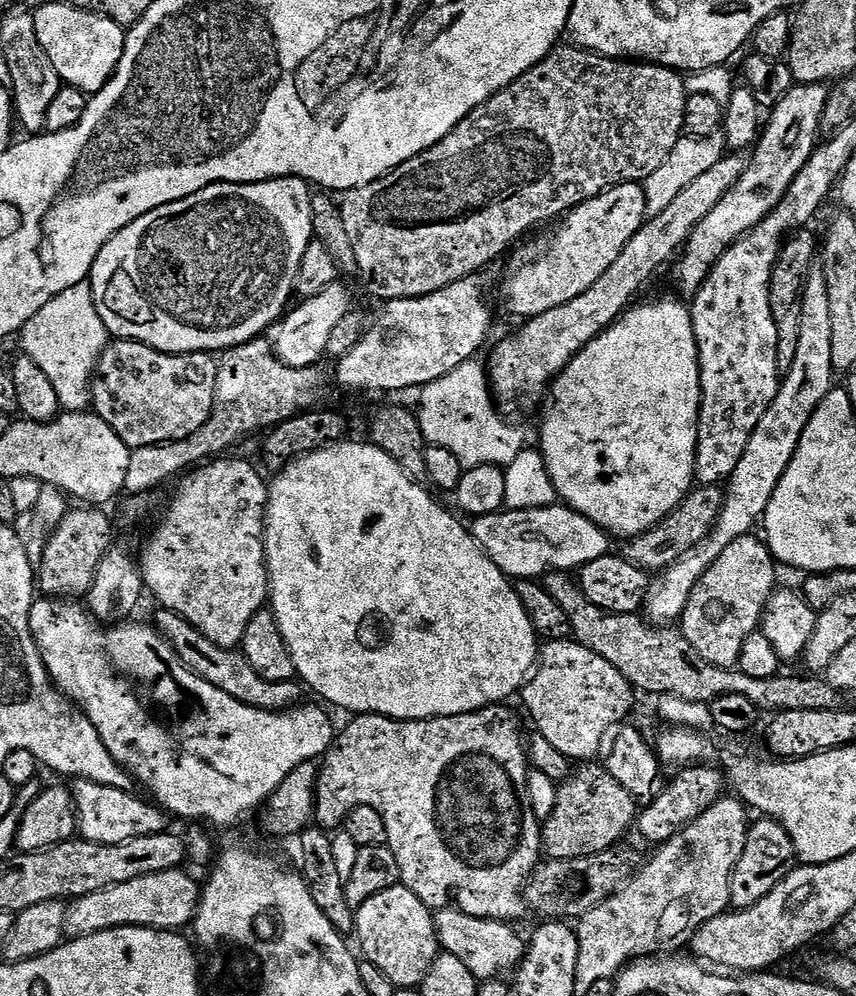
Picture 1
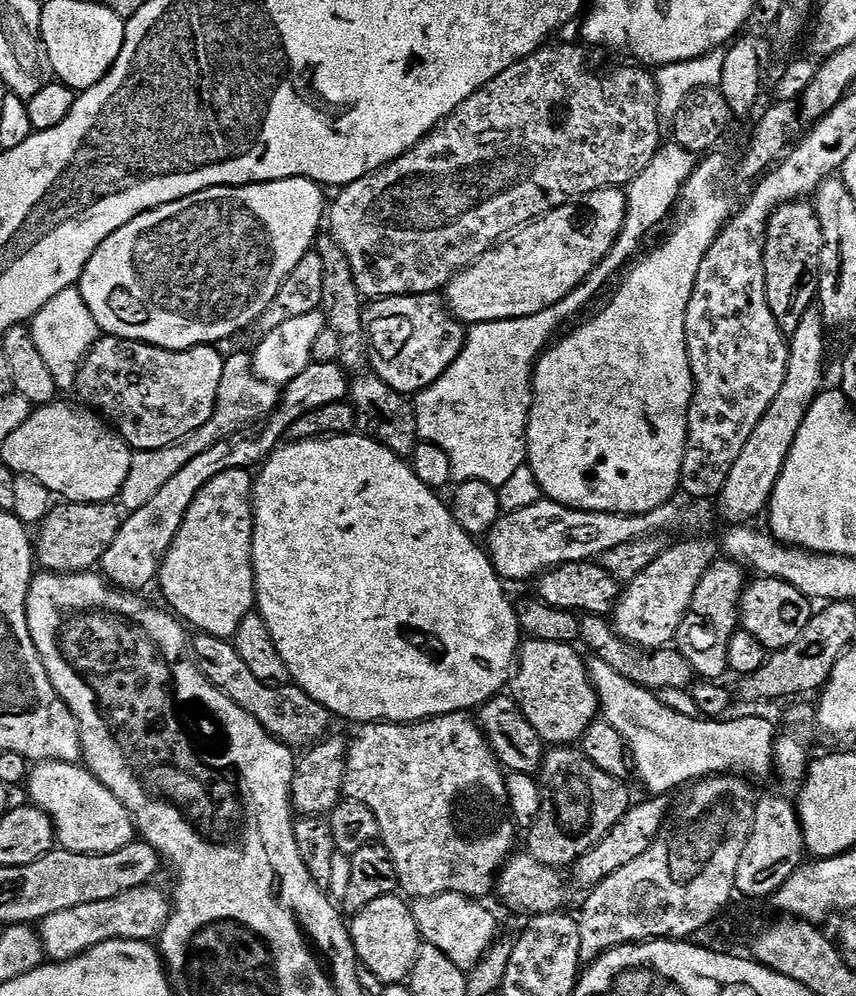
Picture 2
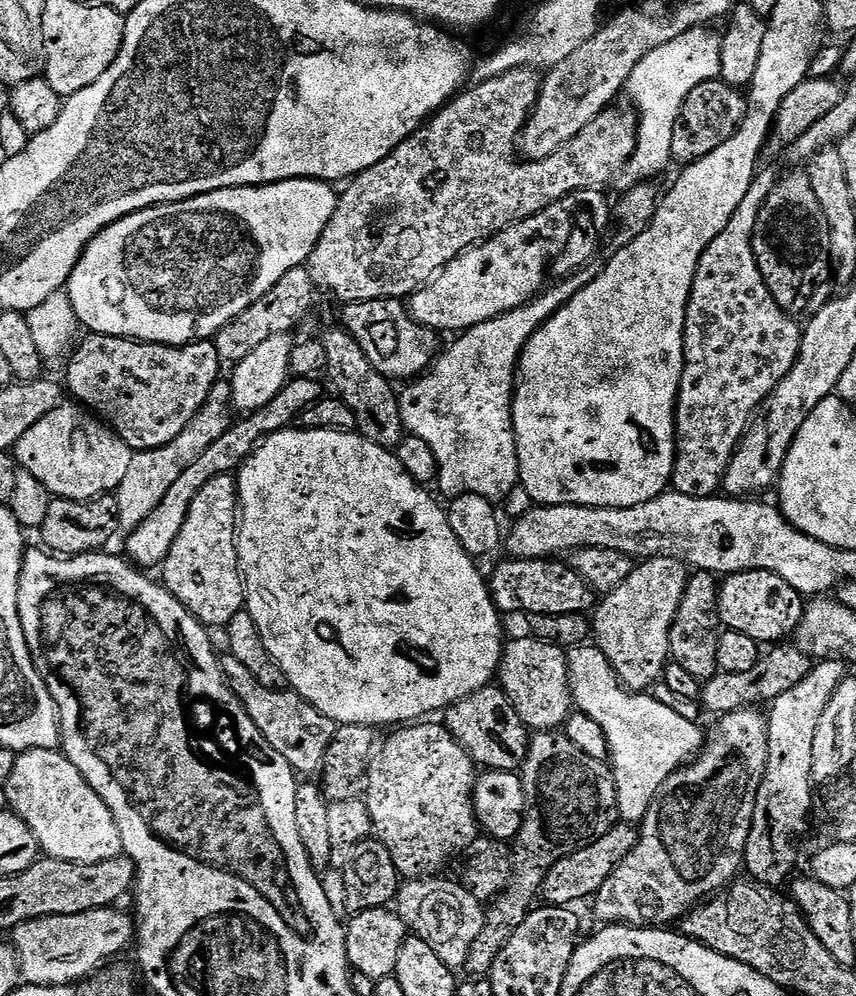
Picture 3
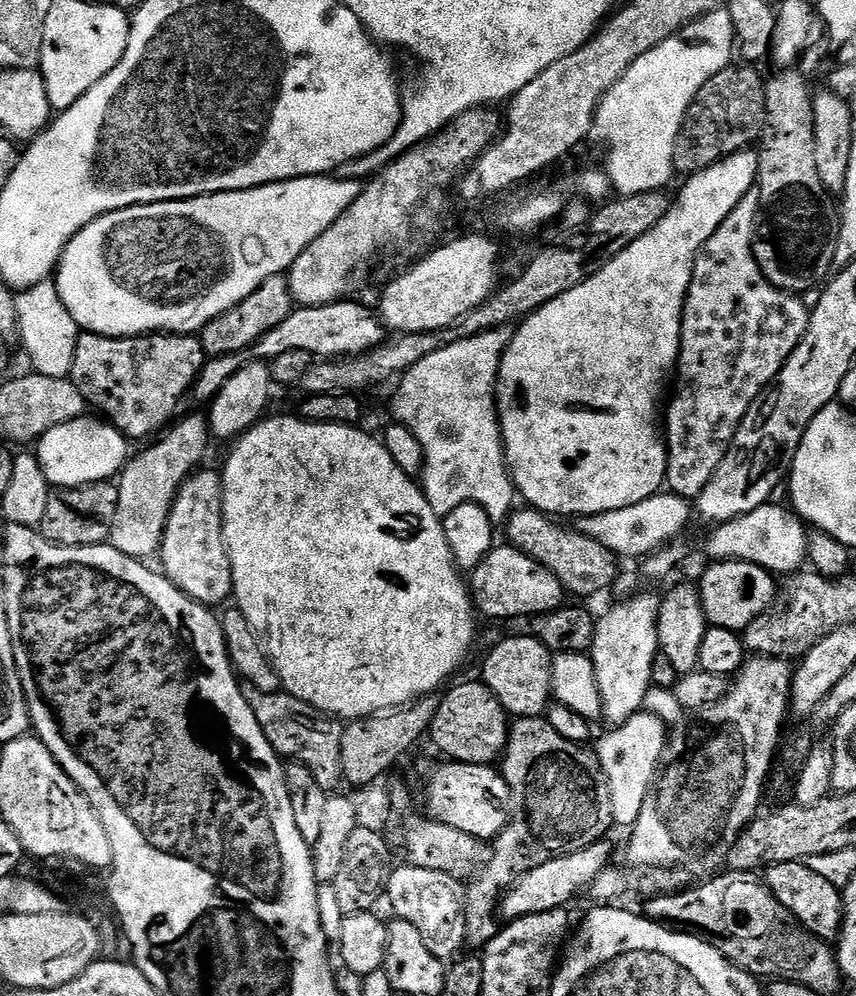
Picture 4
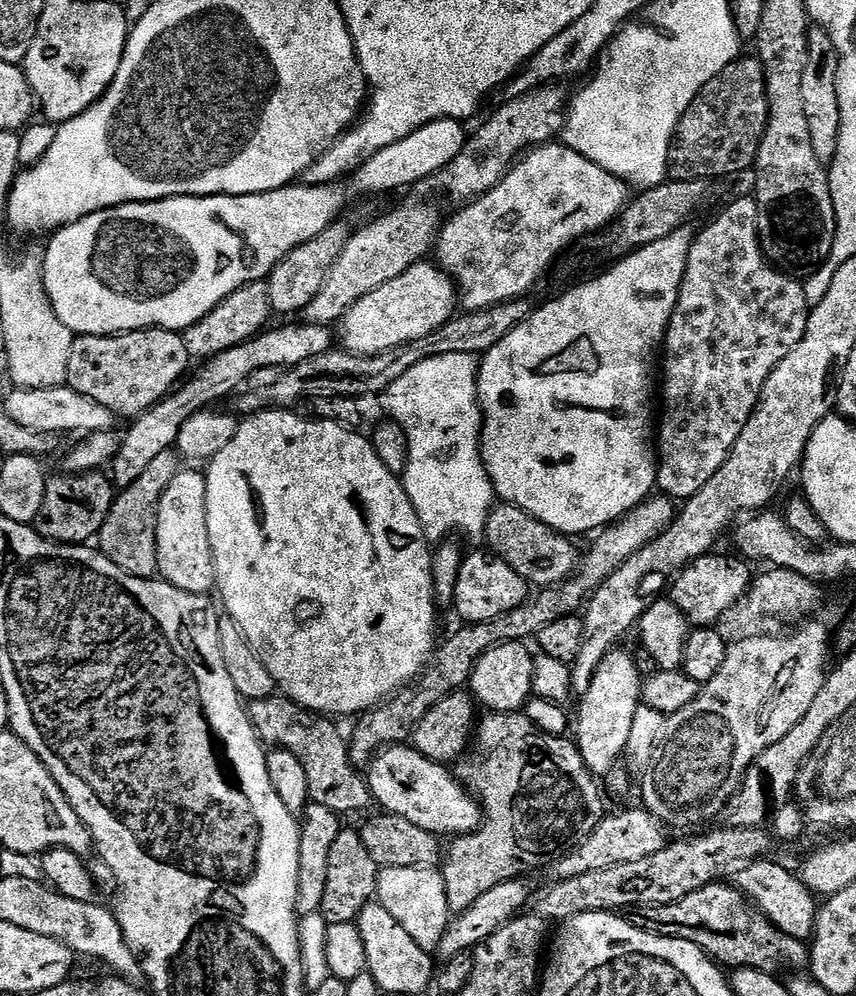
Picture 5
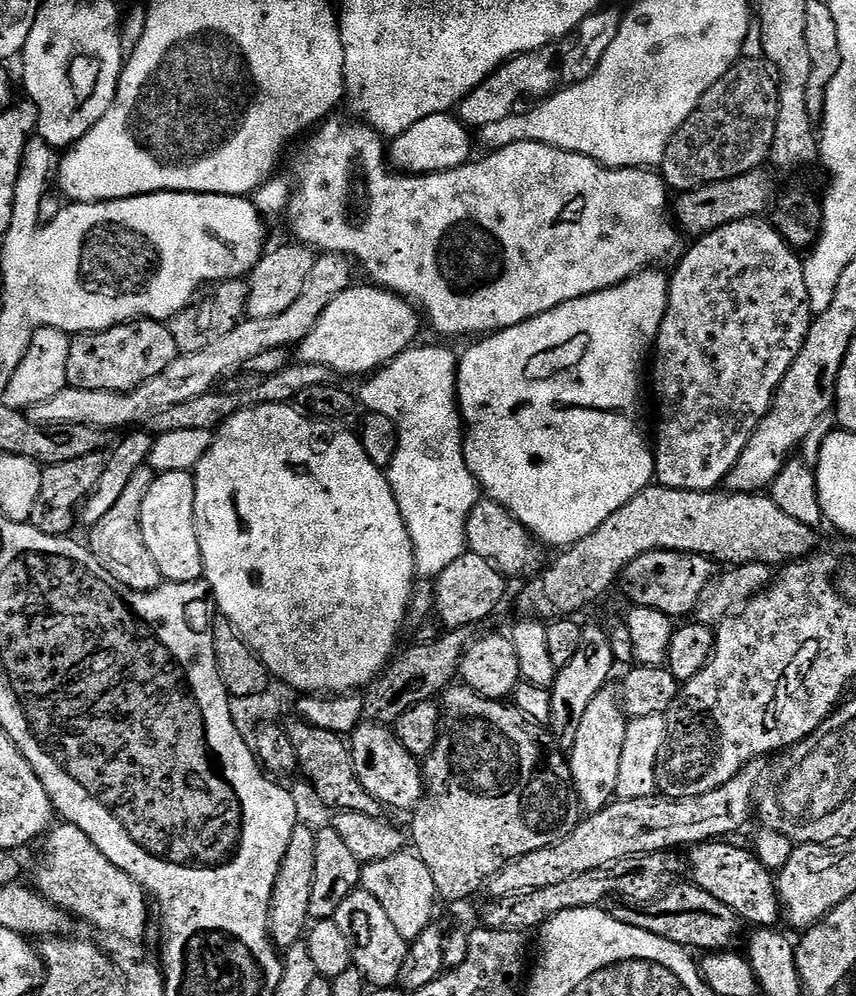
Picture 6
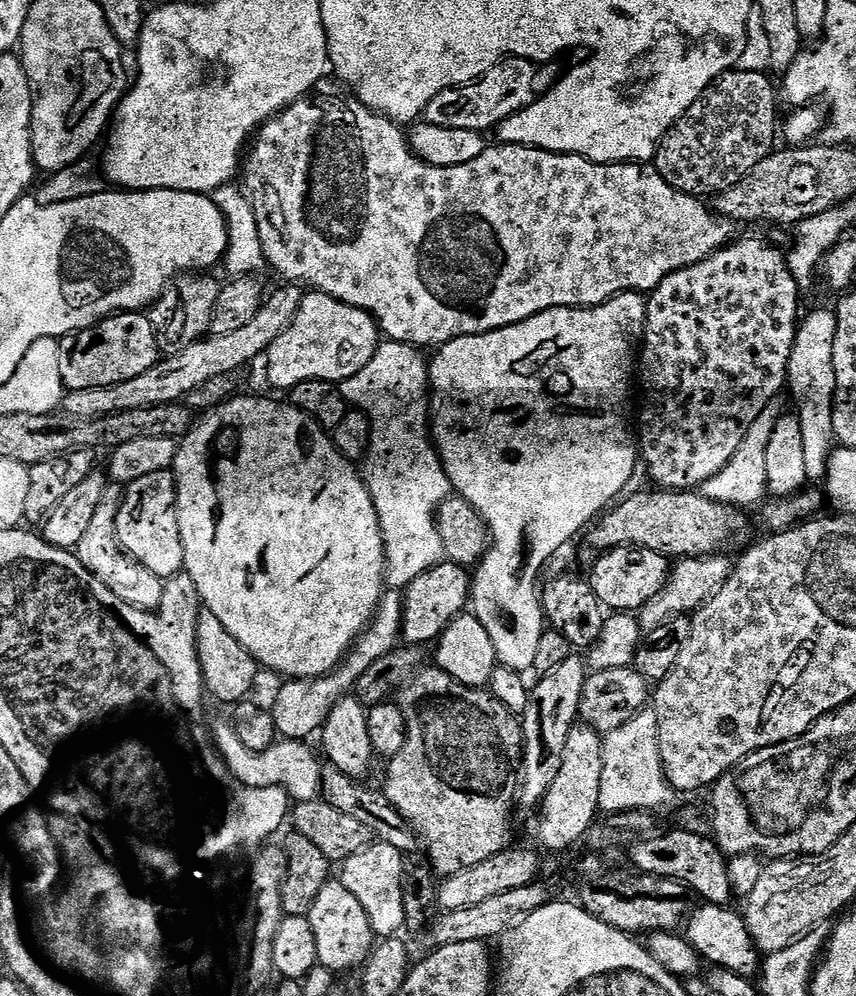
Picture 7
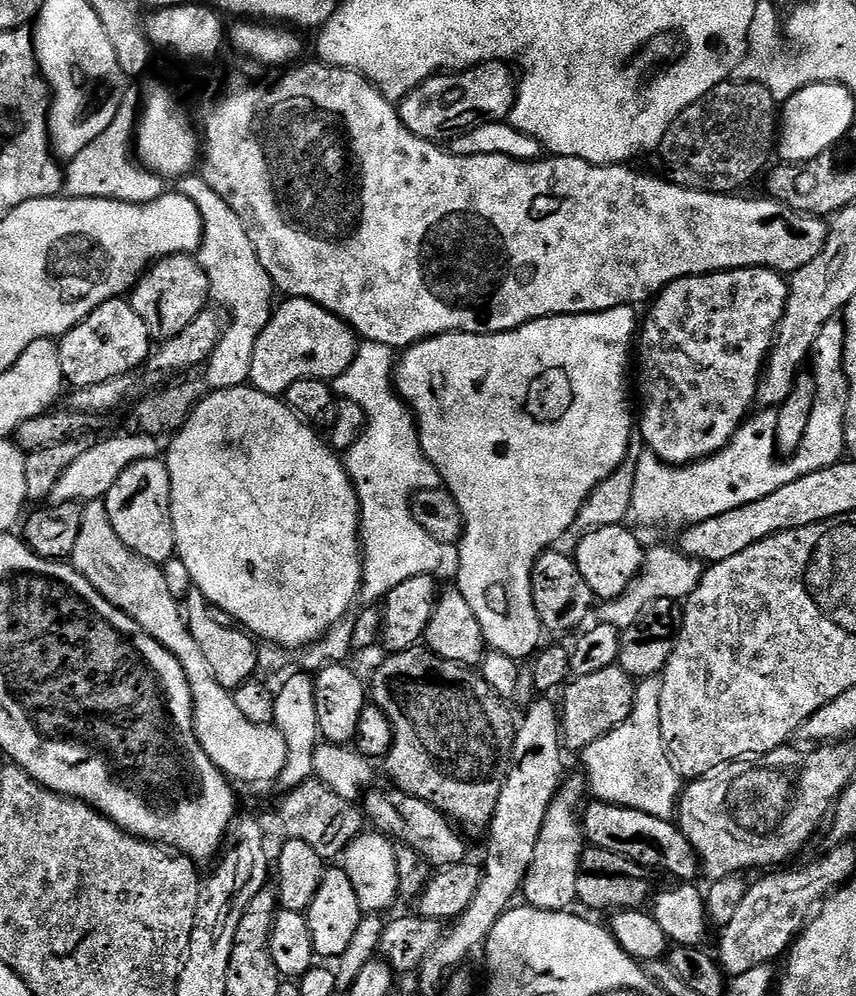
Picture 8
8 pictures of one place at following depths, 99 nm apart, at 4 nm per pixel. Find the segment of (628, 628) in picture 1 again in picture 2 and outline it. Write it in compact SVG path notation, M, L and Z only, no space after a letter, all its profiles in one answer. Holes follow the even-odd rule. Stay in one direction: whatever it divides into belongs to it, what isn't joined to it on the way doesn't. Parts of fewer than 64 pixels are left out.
M585 615L580 621L580 640L592 651L591 655L595 659L606 662L606 666L618 670L622 678L643 688L650 688L657 694L663 688L687 689L693 683L694 673L690 662L675 647L655 650L635 648L618 635L615 627L605 617Z

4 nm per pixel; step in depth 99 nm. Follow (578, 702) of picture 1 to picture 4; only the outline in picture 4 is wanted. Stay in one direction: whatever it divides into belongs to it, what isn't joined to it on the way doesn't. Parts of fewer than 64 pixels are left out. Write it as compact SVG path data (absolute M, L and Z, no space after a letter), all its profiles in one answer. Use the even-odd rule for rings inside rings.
M531 634L504 640L484 660L482 683L502 702L509 717L543 717L550 707L552 695L552 657L548 647Z

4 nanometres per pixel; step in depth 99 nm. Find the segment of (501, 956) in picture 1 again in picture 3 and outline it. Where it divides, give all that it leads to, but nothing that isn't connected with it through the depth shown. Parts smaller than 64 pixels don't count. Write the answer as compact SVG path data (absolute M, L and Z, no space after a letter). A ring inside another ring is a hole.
M440 878L405 879L396 893L394 908L411 935L426 942L448 968L460 970L466 962L466 954L470 954L470 946L474 946L478 934L484 929L486 908L474 894L466 891L463 883L436 879Z

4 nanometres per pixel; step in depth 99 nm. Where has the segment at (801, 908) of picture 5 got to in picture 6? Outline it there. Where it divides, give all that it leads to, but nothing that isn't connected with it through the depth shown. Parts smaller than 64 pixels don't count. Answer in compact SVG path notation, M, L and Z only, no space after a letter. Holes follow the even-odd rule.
M709 842L695 845L687 853L687 855L689 854L688 868L692 871L691 883L695 884L697 888L706 890L706 894L711 894L713 898L718 898L718 902L722 902L722 906L730 906L730 910L734 910L734 914L740 917L741 921L748 923L749 920L752 926L772 928L775 920L781 919L782 916L782 905L776 895L773 873L766 865L757 860L753 851L747 847L746 849L739 848L738 845L732 843L736 842Z

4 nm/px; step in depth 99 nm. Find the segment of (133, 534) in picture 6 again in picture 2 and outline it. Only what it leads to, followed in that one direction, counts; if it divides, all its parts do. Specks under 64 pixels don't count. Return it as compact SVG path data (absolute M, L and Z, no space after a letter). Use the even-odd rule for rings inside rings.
M247 351L229 355L224 362L222 386L218 386L216 409L210 422L206 422L206 426L194 430L185 440L179 440L177 444L158 450L133 451L130 472L118 495L123 511L129 513L146 506L146 502L150 502L150 498L154 498L154 494L158 494L158 490L162 490L162 486L166 486L166 482L170 482L170 478L174 478L174 474L178 474L178 470L182 470L186 462L190 462L190 458L198 458L198 454L210 450L210 446L214 446L218 441L225 440L227 436L241 432L248 425L255 424L270 415L280 402L280 393L281 389L277 385L258 378L252 371Z

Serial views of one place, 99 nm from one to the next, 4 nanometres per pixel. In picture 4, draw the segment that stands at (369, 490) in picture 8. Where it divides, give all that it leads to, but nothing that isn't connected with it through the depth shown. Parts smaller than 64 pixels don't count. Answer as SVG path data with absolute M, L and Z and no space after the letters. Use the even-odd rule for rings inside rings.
M505 326L495 328L489 332L483 332L474 338L453 340L452 343L434 350L434 354L422 358L422 362L418 362L409 372L405 372L403 376L399 377L398 383L395 385L397 388L396 393L392 396L392 412L396 416L393 417L399 423L407 426L410 434L414 434L414 438L418 438L418 443L422 446L422 454L424 455L424 470L422 473L424 496L441 518L446 514L450 514L450 510L455 510L456 507L463 504L477 504L492 519L493 525L500 526L507 521L510 513L513 511L514 505L512 503L517 503L518 493L515 484L512 483L512 476L508 472L508 462L504 459L504 440L500 436L500 416L496 413L496 379L498 378L498 370L502 362L502 354L508 348L509 342L512 341L512 334L513 329Z

